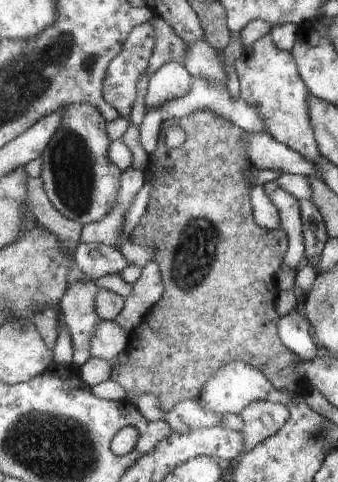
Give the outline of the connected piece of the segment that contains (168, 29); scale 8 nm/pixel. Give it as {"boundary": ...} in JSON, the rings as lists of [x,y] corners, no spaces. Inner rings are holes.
{"boundary":[[[153,16],[151,21],[156,26],[156,45],[147,70],[148,80],[168,62],[175,61],[185,65],[188,53],[187,43],[167,20],[161,16]]]}

